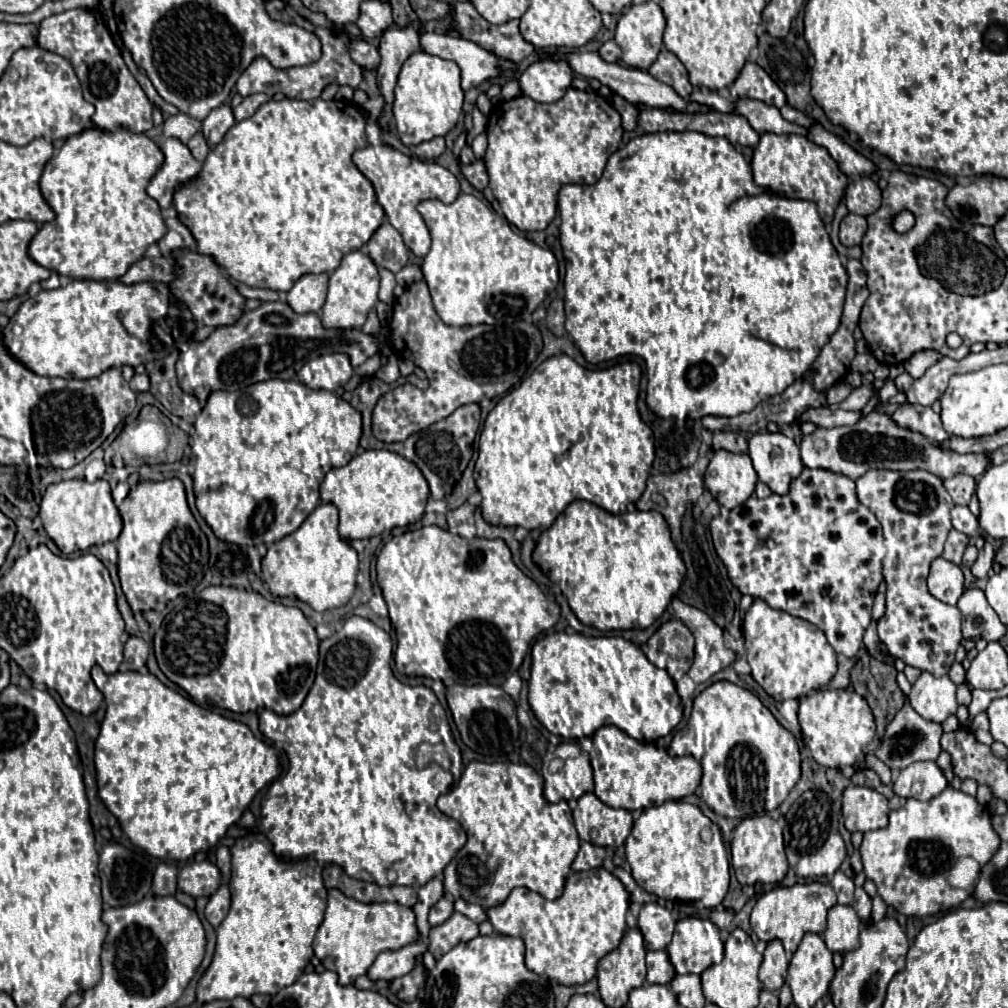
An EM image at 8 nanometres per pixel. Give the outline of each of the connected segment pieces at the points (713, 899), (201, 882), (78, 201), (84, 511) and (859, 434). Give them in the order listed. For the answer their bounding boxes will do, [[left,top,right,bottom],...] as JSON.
[[624,801,730,909],[178,861,220,897],[28,129,166,281],[40,479,122,555],[800,411,988,479]]

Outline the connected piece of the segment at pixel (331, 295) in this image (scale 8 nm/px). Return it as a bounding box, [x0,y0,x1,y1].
[320,249,380,329]

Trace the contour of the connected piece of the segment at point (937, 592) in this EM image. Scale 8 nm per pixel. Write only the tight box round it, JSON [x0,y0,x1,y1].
[928,557,964,605]

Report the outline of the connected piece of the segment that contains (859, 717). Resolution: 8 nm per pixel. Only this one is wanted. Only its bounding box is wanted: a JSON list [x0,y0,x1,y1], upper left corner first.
[798,689,876,769]

